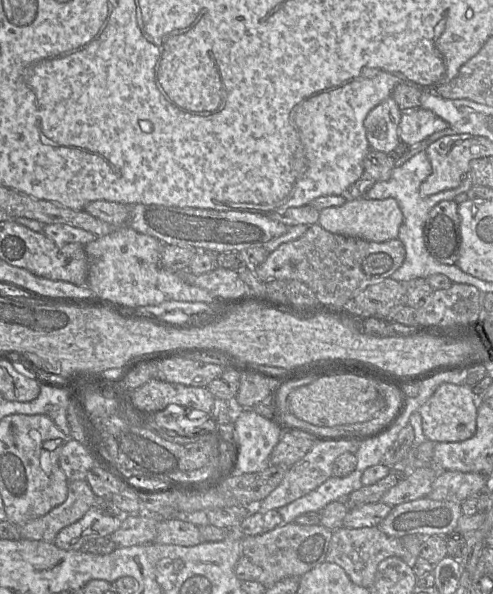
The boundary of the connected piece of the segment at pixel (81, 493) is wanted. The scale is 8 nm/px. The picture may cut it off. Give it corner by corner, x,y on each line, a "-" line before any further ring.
86,480
69,481
66,500
47,514
17,525
19,534
24,539
53,543
60,530
80,520
96,504
97,497

